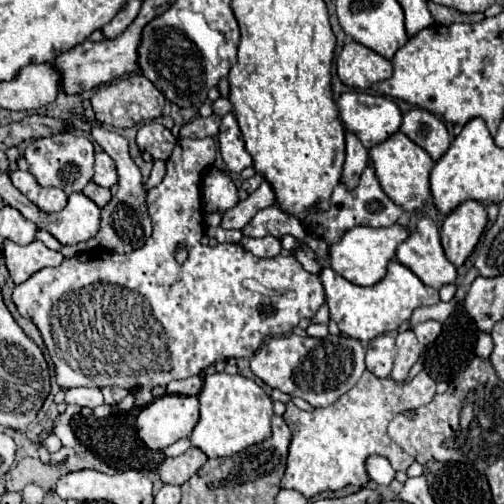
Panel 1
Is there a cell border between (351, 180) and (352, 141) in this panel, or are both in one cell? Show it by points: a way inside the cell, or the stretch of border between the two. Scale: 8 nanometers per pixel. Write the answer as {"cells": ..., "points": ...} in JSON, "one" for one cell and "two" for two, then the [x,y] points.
{"cells":"one","points":[[351,161]]}

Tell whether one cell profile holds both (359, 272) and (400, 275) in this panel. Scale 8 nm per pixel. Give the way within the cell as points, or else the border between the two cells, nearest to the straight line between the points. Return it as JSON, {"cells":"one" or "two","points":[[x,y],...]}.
{"cells":"two","points":[[329,265],[340,276],[354,284],[358,284],[358,286],[373,286],[386,276],[388,264],[395,259]]}

